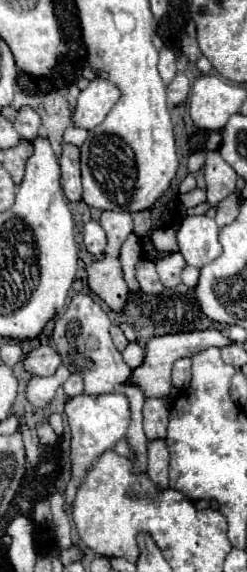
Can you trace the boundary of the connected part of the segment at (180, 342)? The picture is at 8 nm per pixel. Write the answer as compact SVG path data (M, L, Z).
M205 329L205 331L191 331L191 333L175 333L175 335L163 335L163 337L153 337L147 341L145 347L145 359L139 367L131 371L131 381L139 385L139 389L145 393L145 397L159 397L165 399L171 391L171 367L177 359L181 357L193 357L195 353L201 353L207 347L225 347L229 345L231 339L219 333L217 329Z

